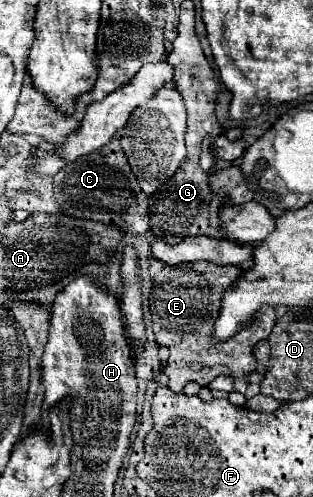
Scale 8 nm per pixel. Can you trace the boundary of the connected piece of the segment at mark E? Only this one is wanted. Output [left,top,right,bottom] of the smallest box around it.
[149,263,275,393]

